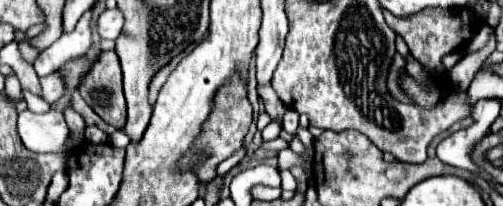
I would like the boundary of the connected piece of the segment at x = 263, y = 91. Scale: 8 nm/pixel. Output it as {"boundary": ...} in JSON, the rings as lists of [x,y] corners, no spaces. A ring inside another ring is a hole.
{"boundary":[[[260,86],[258,88],[258,94],[264,100],[264,106],[266,106],[268,116],[272,120],[276,120],[276,122],[282,122],[282,116],[286,114],[286,106],[276,98],[276,92],[270,86]]]}

